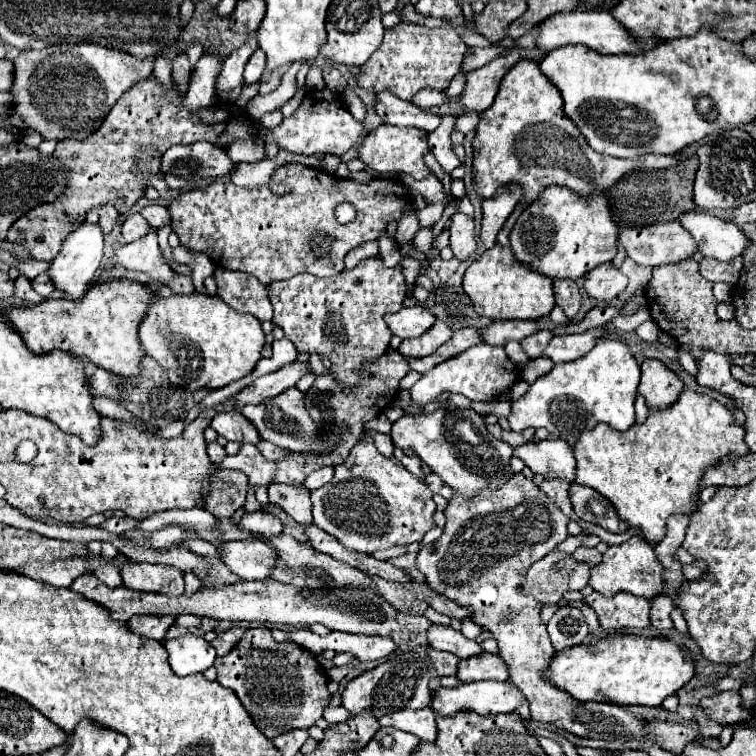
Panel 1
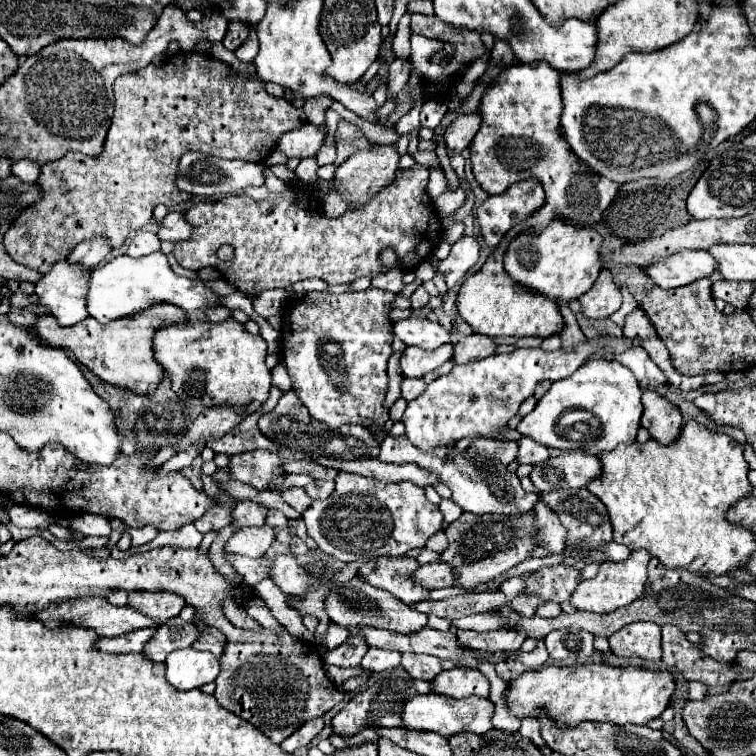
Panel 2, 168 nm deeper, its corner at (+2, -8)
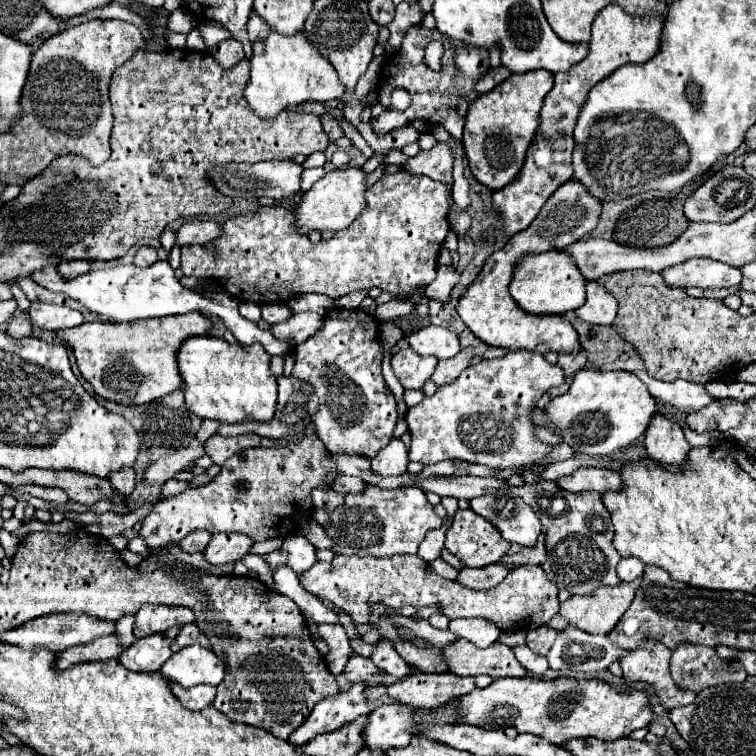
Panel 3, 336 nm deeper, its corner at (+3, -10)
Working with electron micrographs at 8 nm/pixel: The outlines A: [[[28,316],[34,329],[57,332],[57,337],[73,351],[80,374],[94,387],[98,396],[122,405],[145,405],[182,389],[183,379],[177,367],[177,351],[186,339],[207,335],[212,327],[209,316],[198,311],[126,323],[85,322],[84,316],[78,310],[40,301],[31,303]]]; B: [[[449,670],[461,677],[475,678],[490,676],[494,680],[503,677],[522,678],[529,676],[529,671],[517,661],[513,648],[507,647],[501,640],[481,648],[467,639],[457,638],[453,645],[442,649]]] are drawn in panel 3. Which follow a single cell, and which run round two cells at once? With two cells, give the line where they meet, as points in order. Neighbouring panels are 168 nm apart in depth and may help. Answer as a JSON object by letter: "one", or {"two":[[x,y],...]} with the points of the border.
{"A":{"two":[[84,322],[69,328],[63,328],[57,332]]},"B":"one"}

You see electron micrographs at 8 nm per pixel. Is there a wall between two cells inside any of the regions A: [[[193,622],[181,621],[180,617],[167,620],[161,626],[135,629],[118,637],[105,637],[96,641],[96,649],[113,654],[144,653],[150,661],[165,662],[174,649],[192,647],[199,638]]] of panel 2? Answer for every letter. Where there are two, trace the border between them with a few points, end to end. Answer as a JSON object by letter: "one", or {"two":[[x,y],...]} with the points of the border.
{"A":{"two":[[155,627],[153,635],[142,648],[142,652]]}}

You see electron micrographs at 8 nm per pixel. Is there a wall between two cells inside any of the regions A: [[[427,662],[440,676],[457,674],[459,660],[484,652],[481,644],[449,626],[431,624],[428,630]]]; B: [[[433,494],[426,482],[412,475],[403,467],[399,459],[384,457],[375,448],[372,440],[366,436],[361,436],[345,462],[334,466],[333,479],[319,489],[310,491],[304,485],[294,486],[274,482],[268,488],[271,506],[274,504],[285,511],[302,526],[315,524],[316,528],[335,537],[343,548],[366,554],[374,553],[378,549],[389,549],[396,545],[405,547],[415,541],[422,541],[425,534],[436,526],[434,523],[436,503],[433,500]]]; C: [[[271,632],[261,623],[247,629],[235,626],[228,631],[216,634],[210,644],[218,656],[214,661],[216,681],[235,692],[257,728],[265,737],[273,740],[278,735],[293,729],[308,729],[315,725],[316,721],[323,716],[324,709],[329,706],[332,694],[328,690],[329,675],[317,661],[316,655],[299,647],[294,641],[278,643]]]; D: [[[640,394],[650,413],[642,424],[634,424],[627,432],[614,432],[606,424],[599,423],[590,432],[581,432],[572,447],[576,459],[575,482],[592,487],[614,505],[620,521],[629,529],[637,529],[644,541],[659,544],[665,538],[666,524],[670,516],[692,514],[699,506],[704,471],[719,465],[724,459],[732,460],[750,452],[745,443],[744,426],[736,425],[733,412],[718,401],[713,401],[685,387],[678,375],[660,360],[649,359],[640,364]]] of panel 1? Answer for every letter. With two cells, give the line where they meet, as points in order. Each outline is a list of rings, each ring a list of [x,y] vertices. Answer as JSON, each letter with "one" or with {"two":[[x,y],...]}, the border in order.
{"A":{"two":[[428,646],[451,652],[460,659]]},"B":{"two":[[310,491],[309,498],[313,522]]},"C":{"two":[[246,629],[240,639],[225,654],[218,657]]},"D":{"two":[[685,387],[669,408],[650,410]]}}

